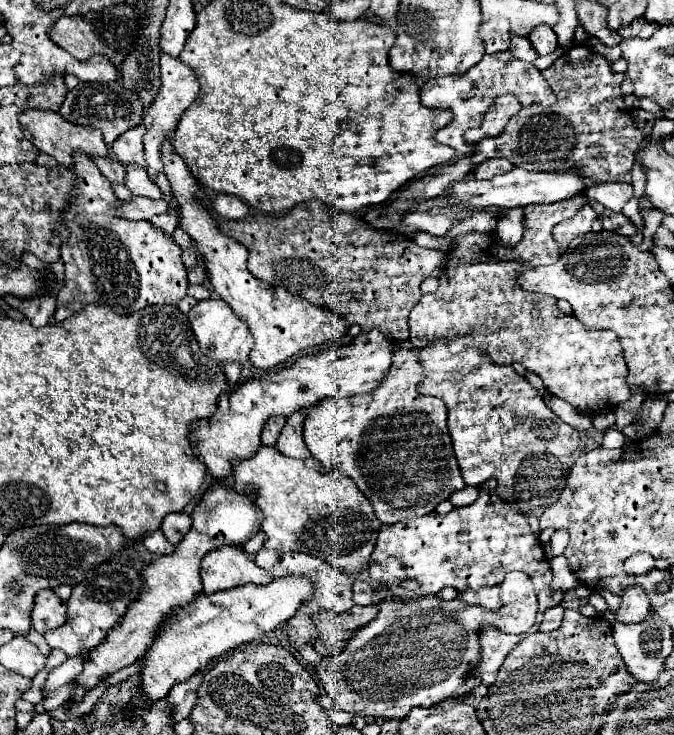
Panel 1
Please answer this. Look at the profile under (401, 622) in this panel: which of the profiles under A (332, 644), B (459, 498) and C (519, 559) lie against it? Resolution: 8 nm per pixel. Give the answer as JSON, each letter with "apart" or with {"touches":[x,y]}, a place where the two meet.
{"A":{"touches":[351,634]},"B":"apart","C":{"touches":[480,649]}}

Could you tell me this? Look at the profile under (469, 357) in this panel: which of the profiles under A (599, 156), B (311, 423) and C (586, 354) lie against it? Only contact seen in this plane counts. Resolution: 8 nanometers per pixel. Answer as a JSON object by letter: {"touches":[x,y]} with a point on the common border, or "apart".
{"A":"apart","B":{"touches":[446,413]},"C":{"touches":[431,341]}}

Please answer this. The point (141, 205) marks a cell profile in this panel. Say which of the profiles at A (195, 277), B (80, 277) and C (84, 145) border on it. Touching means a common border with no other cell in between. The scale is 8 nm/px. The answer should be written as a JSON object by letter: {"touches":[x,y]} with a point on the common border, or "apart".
{"A":"apart","B":{"touches":[127,217]},"C":"apart"}

